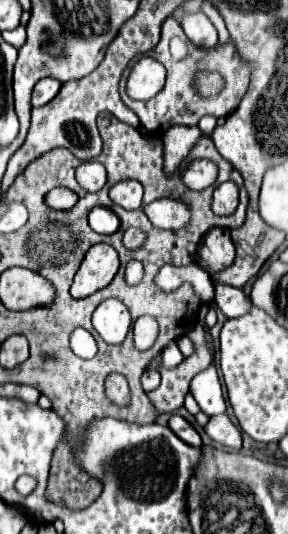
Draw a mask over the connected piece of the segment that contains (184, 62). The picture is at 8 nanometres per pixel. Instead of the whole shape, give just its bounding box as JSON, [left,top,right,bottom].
[120,17,252,135]

